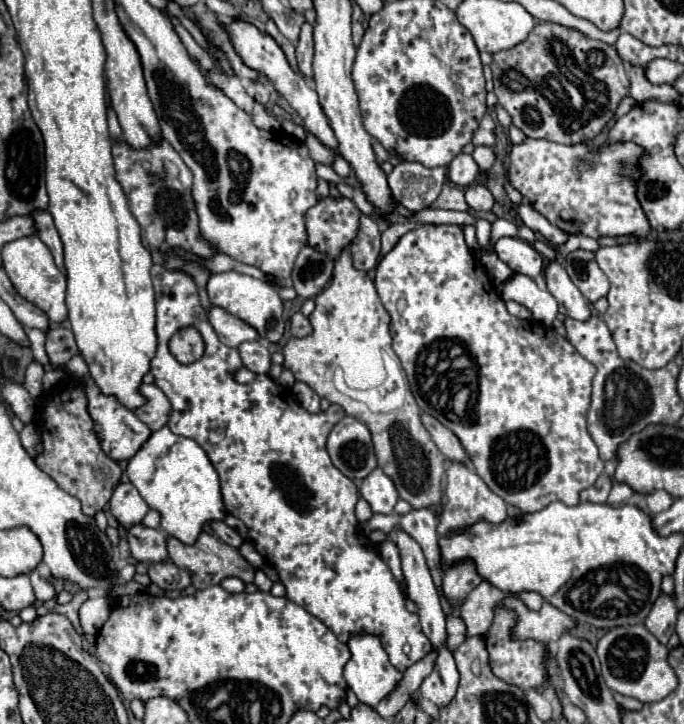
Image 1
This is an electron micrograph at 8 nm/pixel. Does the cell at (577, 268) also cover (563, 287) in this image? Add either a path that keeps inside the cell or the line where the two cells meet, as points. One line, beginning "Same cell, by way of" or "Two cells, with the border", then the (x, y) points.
Two cells, with the border (564, 267), (572, 283), (578, 287), (580, 293), (592, 305)

